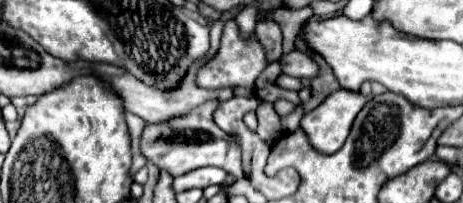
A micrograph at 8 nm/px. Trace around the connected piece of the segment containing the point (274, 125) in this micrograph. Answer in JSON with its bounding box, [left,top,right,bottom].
[257,102,281,140]

